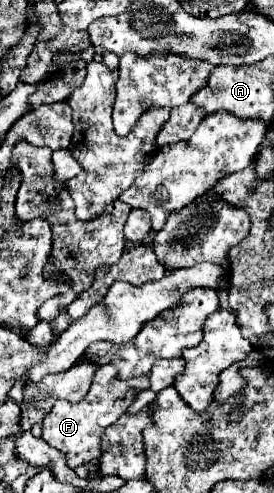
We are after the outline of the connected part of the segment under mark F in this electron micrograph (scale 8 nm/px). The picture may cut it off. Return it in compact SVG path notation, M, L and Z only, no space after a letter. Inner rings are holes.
M101 366L93 378L89 394L81 402L55 402L55 406L43 420L43 440L65 454L69 468L83 464L97 466L101 458L101 436L105 434L105 428L115 424L119 416L125 414L141 388L145 388L143 380L121 382L115 378L115 368Z

